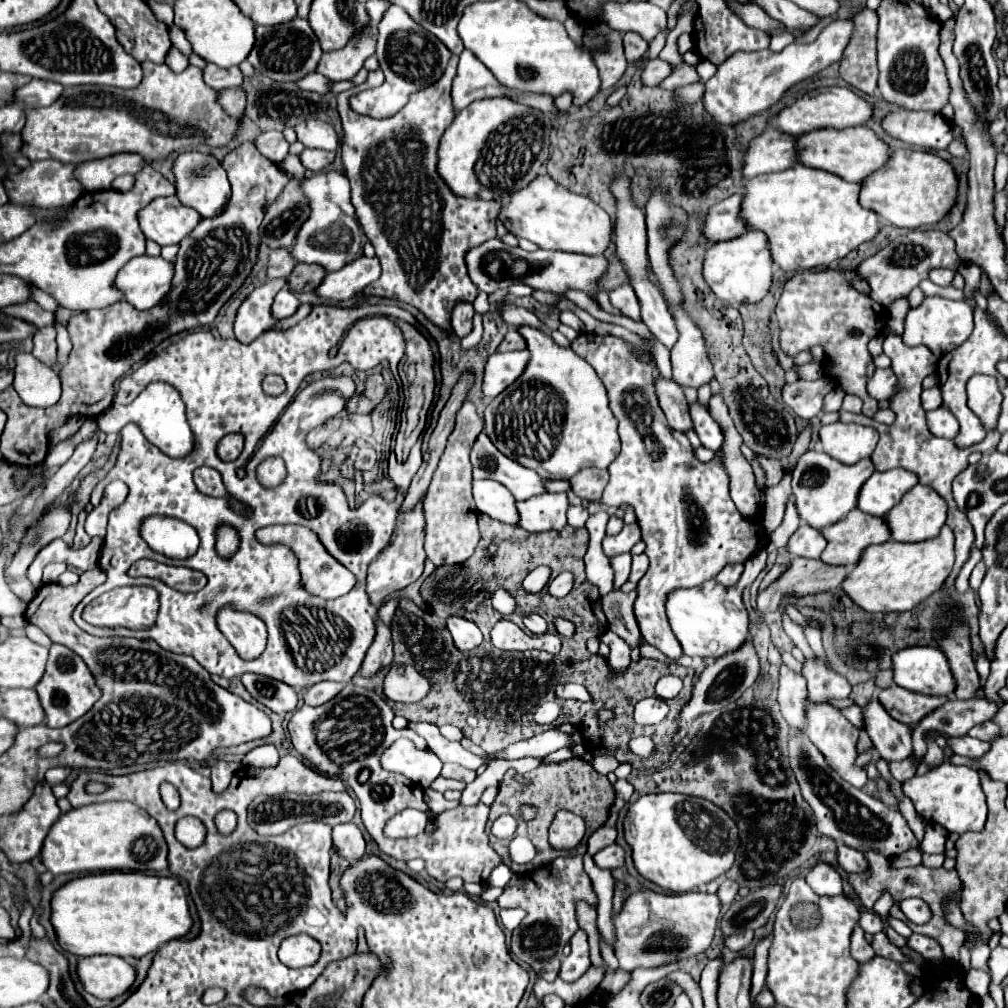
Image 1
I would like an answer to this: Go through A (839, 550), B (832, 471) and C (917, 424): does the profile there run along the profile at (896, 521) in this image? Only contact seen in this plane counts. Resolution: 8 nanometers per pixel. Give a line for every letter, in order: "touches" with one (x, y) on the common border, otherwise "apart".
A: touches (887, 527)
B: apart
C: touches (940, 496)

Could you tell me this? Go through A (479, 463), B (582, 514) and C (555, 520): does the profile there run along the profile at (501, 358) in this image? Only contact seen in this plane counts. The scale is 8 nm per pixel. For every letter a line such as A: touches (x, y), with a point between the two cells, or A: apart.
A: apart
B: apart
C: apart

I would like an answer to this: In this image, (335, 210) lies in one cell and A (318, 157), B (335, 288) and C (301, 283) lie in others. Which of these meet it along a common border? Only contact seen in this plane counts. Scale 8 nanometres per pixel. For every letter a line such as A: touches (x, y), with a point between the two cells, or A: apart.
A: touches (318, 172)
B: touches (345, 265)
C: touches (315, 264)

